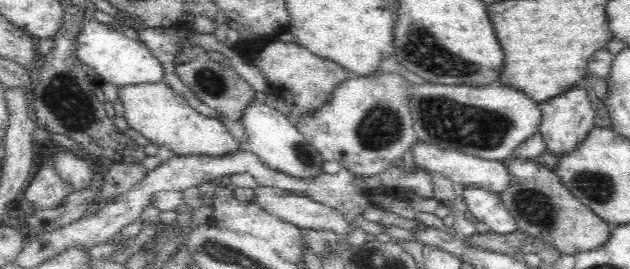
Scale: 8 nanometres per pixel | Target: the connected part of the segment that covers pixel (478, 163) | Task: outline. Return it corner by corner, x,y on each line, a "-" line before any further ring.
418,138
413,143
412,156
416,167
426,169
428,172
442,174
455,185
466,186
470,184
488,192
500,193
508,187
510,182
510,173
502,161
486,160
468,153
434,147
434,144
428,144

